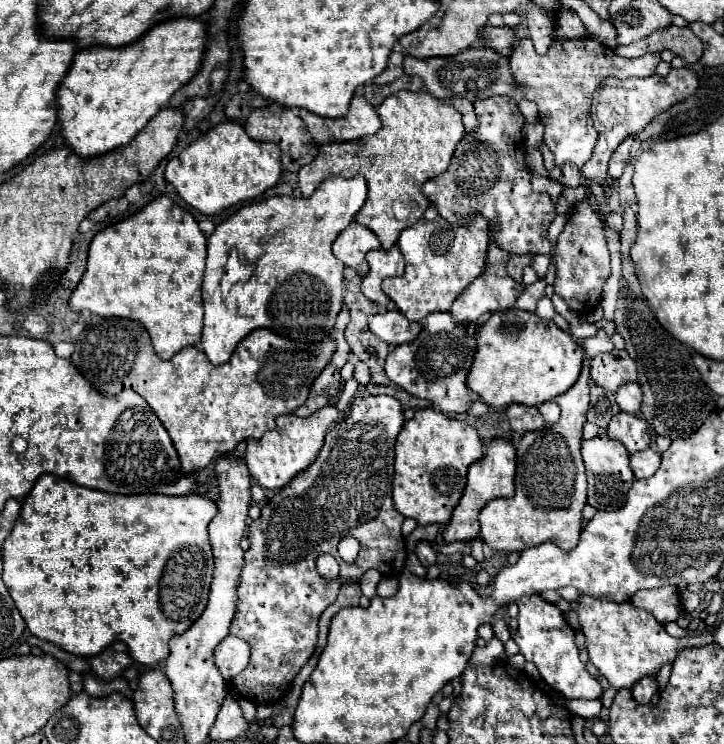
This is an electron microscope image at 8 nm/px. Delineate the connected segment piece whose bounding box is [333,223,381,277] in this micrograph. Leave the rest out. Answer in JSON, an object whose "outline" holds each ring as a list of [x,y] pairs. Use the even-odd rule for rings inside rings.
{"outline":[[[351,223],[333,241],[333,253],[335,253],[335,257],[339,261],[343,261],[347,267],[355,269],[361,277],[369,271],[365,255],[369,251],[373,251],[373,249],[381,249],[379,239],[367,227],[359,225],[359,223]]]}

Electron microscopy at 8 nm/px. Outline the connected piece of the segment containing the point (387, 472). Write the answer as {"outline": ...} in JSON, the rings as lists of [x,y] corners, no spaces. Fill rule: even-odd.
{"outline":[[[369,395],[357,397],[329,429],[325,445],[319,457],[301,473],[297,473],[269,503],[263,505],[261,517],[249,525],[249,549],[243,557],[241,583],[237,585],[237,611],[231,623],[231,635],[245,639],[251,647],[251,661],[229,685],[235,695],[251,701],[277,703],[289,689],[295,675],[309,661],[317,645],[317,621],[319,615],[337,599],[337,589],[343,581],[359,581],[361,575],[375,567],[383,577],[397,577],[405,567],[405,541],[401,535],[403,515],[391,501],[393,483],[393,447],[403,427],[403,409],[395,397]],[[353,535],[361,543],[361,551],[355,563],[345,563],[337,553],[339,539]],[[331,553],[339,567],[339,579],[323,579],[315,575],[315,557]]]}

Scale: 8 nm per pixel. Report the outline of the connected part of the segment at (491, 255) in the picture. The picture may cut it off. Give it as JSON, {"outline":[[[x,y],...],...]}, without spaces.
{"outline":[[[493,239],[489,243],[489,249],[487,249],[487,265],[485,265],[485,271],[457,297],[457,301],[453,303],[451,307],[451,313],[455,317],[457,323],[461,321],[479,321],[483,319],[485,315],[489,313],[495,313],[495,311],[503,311],[503,309],[509,309],[515,305],[517,297],[521,295],[521,291],[525,289],[523,283],[515,281],[509,273],[507,273],[507,261],[511,259],[511,255],[505,255],[505,251],[501,251]]]}

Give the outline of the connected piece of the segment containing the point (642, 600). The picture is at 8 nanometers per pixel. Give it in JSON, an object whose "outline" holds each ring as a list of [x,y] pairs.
{"outline":[[[659,587],[659,589],[645,589],[633,595],[631,603],[639,609],[649,611],[657,621],[677,621],[681,615],[681,601],[677,587]]]}

